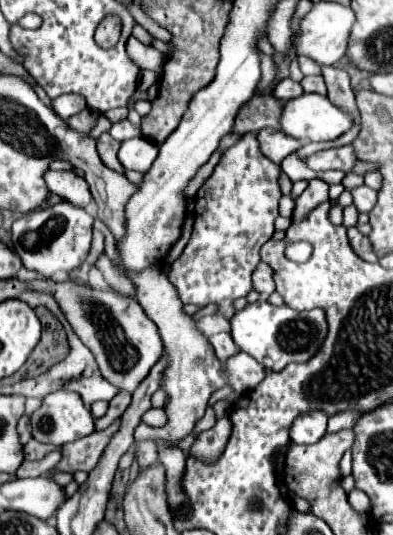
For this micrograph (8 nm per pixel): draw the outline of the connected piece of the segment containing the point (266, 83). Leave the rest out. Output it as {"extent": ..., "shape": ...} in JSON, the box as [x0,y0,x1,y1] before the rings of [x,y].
{"extent":[259,56,277,92],"shape":[[[261,56],[261,58],[263,58],[263,60],[261,60],[261,74],[263,74],[263,78],[261,78],[261,82],[259,82],[259,90],[265,92],[267,88],[271,88],[271,84],[273,84],[275,78],[277,78],[277,66],[275,66],[273,58],[265,58],[265,56]]]}

